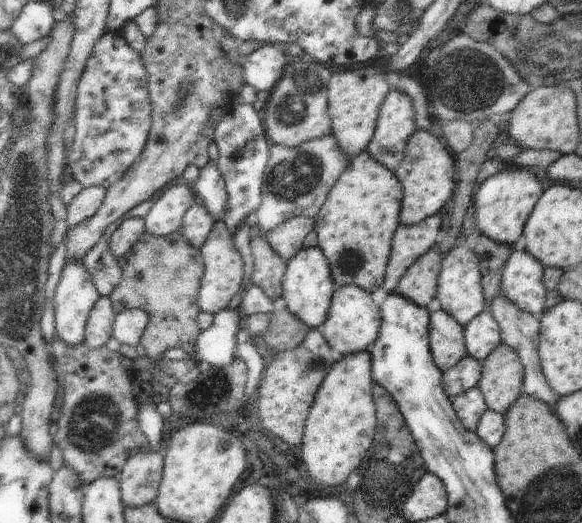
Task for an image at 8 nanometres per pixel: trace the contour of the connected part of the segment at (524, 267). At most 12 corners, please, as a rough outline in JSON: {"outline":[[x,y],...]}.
{"outline":[[523,247],[506,260],[501,292],[540,315],[545,267]]}

